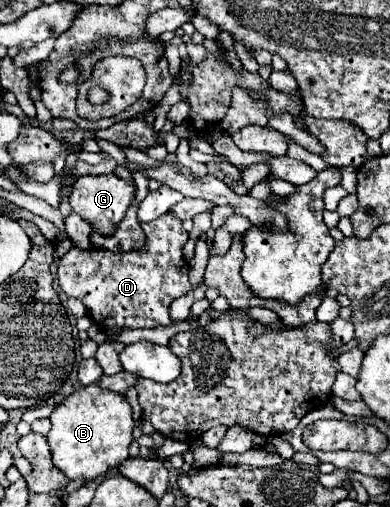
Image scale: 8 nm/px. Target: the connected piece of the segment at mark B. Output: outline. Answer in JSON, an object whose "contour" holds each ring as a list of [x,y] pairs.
{"contour":[[[98,382],[78,388],[58,404],[50,414],[50,422],[52,430],[48,434],[48,444],[52,448],[54,466],[70,480],[92,480],[128,460],[128,446],[134,440],[132,430],[136,424],[132,420],[132,408],[122,394],[108,392],[100,388]]]}

